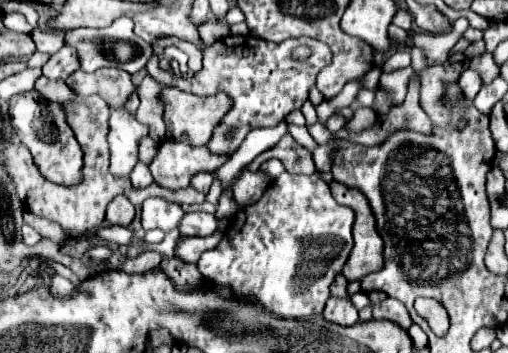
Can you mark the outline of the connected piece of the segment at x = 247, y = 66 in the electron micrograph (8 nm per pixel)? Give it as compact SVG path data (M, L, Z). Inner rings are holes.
M226 36L214 44L208 44L202 48L202 60L204 60L204 68L194 74L194 76L178 76L168 72L168 70L162 70L160 64L158 64L158 56L152 56L146 64L146 72L160 84L164 86L176 86L184 92L192 92L192 94L198 94L198 96L212 96L216 92L226 92L232 100L234 100L234 106L232 110L216 124L214 128L214 136L210 138L208 142L208 150L210 154L216 154L216 156L232 156L236 152L236 148L240 146L246 134L254 128L268 128L268 126L276 126L280 120L284 120L292 110L298 110L304 106L304 102L308 100L308 92L310 88L316 84L316 76L318 72L328 66L332 62L332 50L324 44L324 42L318 42L310 36L302 36L302 38L288 38L284 42L266 42L266 40L260 40L260 38L254 38L254 36ZM298 44L308 44L312 48L312 56L308 60L294 60L292 58L292 50L298 46Z

